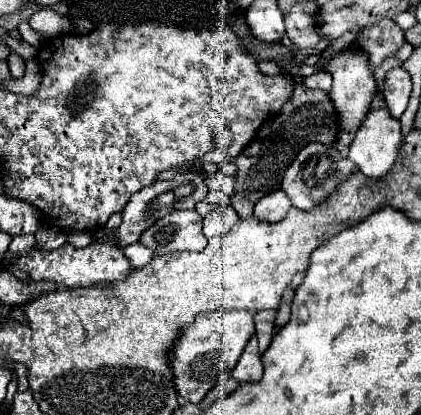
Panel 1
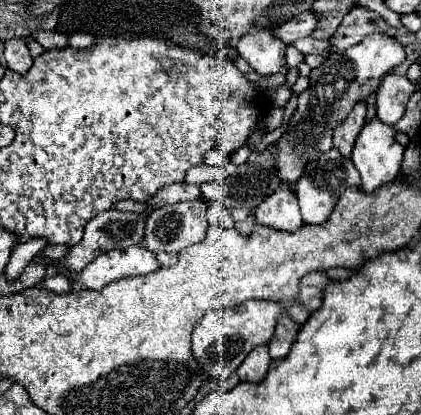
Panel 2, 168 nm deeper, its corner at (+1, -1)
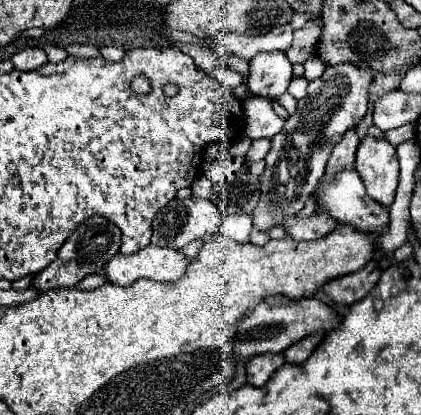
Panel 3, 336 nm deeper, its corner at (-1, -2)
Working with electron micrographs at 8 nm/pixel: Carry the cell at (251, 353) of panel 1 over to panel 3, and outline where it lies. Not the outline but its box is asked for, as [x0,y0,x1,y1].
[247,353,285,387]

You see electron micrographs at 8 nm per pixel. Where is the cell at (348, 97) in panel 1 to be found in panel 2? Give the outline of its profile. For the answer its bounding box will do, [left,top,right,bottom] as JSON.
[333,102,367,156]

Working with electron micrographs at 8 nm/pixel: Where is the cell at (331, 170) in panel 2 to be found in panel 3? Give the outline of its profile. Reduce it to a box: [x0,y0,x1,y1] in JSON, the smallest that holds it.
[313,169,389,233]

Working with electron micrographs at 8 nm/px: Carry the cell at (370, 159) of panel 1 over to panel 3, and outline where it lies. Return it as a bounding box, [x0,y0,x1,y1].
[355,135,399,207]

